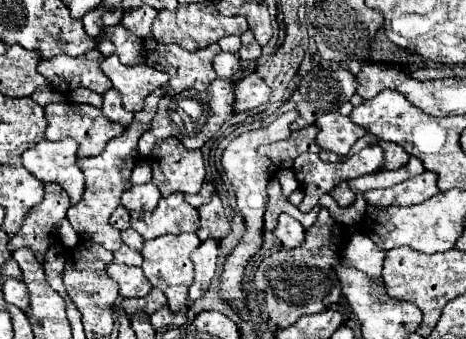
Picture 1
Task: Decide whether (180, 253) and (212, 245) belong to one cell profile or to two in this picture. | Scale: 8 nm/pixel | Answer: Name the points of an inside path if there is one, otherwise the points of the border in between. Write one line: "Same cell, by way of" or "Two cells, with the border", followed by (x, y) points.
Two cells, with the border (190, 302), (189, 289), (195, 276), (190, 254), (198, 248), (201, 241)

